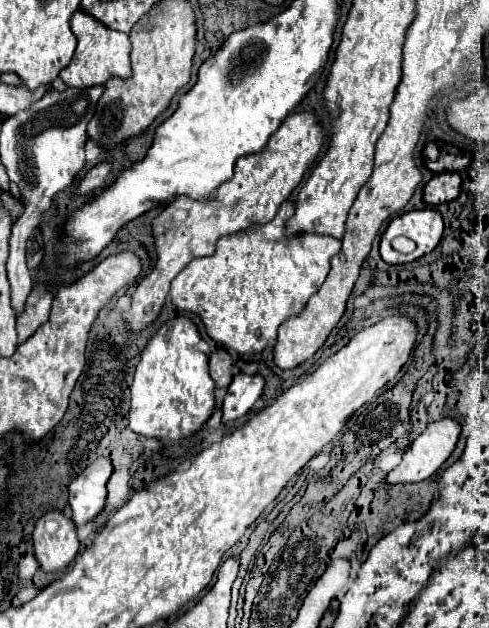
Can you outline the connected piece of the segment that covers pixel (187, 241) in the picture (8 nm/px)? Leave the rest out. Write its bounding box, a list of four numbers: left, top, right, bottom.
[122,112,326,334]

